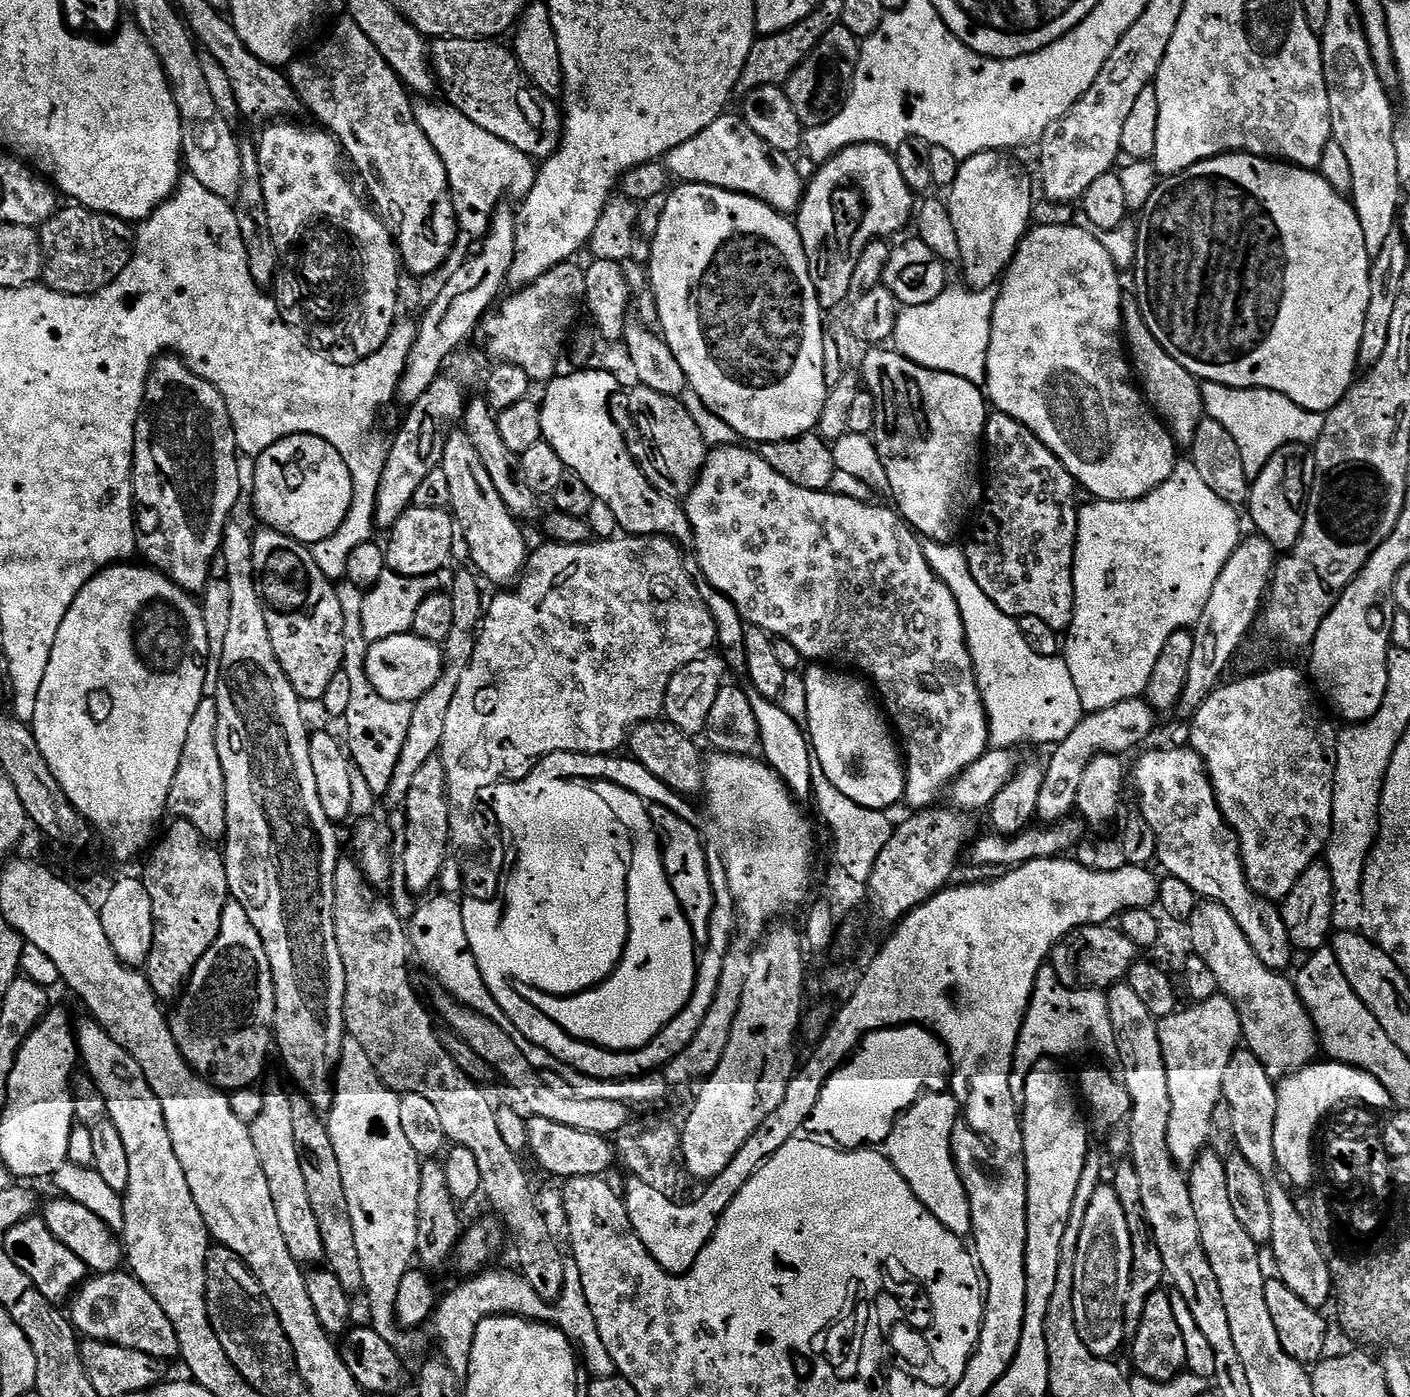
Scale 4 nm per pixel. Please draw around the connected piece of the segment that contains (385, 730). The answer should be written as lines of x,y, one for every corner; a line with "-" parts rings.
340,582
336,584
336,593
338,594
338,602
342,605
342,618
344,619
344,667
343,672
350,678
350,710
346,717
346,723
348,723
348,740
346,736
346,747
350,753
350,759
354,765
354,768
361,771
364,774
364,778
370,787
370,790
377,796
387,795
389,785
391,784
394,776
394,770
398,766
398,760
402,754
402,748
406,746
406,736
410,734
410,718
412,717
412,705
403,704
402,702
390,702
386,698
382,698
382,694
378,694
378,690
374,690
374,686
370,686
370,678
366,674
366,654
368,653
369,642
363,634
362,626
362,608
363,600
365,597
365,589
354,586
347,582

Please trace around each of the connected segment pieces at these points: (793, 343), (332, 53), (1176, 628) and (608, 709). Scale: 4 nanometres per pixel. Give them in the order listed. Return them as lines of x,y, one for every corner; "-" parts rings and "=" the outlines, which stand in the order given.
685,184
673,187
663,201
664,209
660,212
660,221
656,224
656,237
651,237
652,256
646,265
647,279
652,281
654,298
658,306
660,319
659,331
664,341
675,352
678,366
688,379
688,387
696,392
706,407
722,418
736,431
737,437
756,440
760,444
773,444
779,440
793,440
799,436
807,436
819,425
822,408
826,406
829,386
824,373
824,341
825,313
818,302
818,294
814,290
814,282
810,282
810,266
806,262
806,250
802,246
802,238
798,234
795,223
785,213
776,212
766,202
758,198
750,198
746,194
738,194
730,190
722,190
705,184
=
344,18
328,36
328,41
317,52
301,55
287,65
286,75
305,109
309,108
323,127
340,141
347,159
360,171
375,211
386,221
388,231
396,241
396,251
401,265
423,278
434,274
444,265
452,248
458,242
456,211
452,205
452,192
448,189
448,175
438,150
430,146
430,138
416,125
416,110
404,83
396,77
394,70
378,54
374,42
358,30
352,20
=
1191,458
1177,459
1174,474
1138,500
1088,503
1092,504
1083,505
1076,517
1074,614
1062,644
1062,659
1070,666
1070,678
1074,678
1085,713
1101,712
1147,693
1162,648
1177,632
1191,629
1200,621
1222,566
1242,539
1239,511
1206,486
=
624,534
611,540
597,539
596,544
547,543
529,555
517,592
504,590
501,591
504,592
501,596
496,596
493,600
491,597
482,621
474,658
462,674
462,682
458,682
454,702
450,702
450,710
446,712
446,731
442,734
438,758
448,774
449,785
453,789
461,788
460,792
465,797
481,787
487,788
503,781
503,776
509,776
512,782
519,781
537,761
555,752
574,752
586,756
619,753
619,748
623,749
627,745
632,729
657,719
663,713
666,690
675,672
685,668
690,662
699,660
701,656
709,655
718,644
714,618
702,598
697,581
692,581
691,574
684,569
684,560
680,557
682,549
676,541
667,536

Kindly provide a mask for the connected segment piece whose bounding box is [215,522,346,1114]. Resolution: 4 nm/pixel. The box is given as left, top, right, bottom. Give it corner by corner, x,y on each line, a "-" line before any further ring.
237,522
229,523
224,532
224,547
222,549
222,564
229,568
226,579
230,584
231,619
230,632
226,637
225,650
221,660
221,684
215,698
218,706
218,758
222,758
222,774
226,778
226,814
228,815
228,835
223,845
224,865
231,899
250,914
250,922
254,930
262,938
266,952
272,966
272,977
276,986
276,1022
274,1025
274,1044
280,1048
280,1056
288,1067
288,1072
300,1083
299,1091
304,1093
308,1101
315,1106
317,1112
327,1114
332,1111
334,1103
334,1081
336,1070
340,1066
340,1055
344,1053
346,1029
344,1027
344,1003
346,1002
346,970
342,966
342,954
338,950
336,937
336,919
334,918
334,902
336,901
336,887
334,874
336,873
336,828
337,825
328,817
322,806
322,798
318,798
318,782
314,782
314,766
310,766
310,728
304,725
304,712
300,695
290,686
290,678
282,670
278,658
274,654
274,646
270,638
270,630
266,626
264,602
260,598
258,587
258,568
252,562
252,537
251,531
247,532

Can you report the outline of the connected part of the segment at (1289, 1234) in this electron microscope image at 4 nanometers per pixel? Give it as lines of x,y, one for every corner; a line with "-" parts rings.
1269,1191
1270,1215
1274,1230
1270,1251
1276,1259
1275,1275
1298,1296
1307,1306
1324,1310
1333,1299
1332,1275
1326,1252
1320,1249
1321,1241
1311,1229
1310,1222
1299,1213
1296,1201
1284,1192

